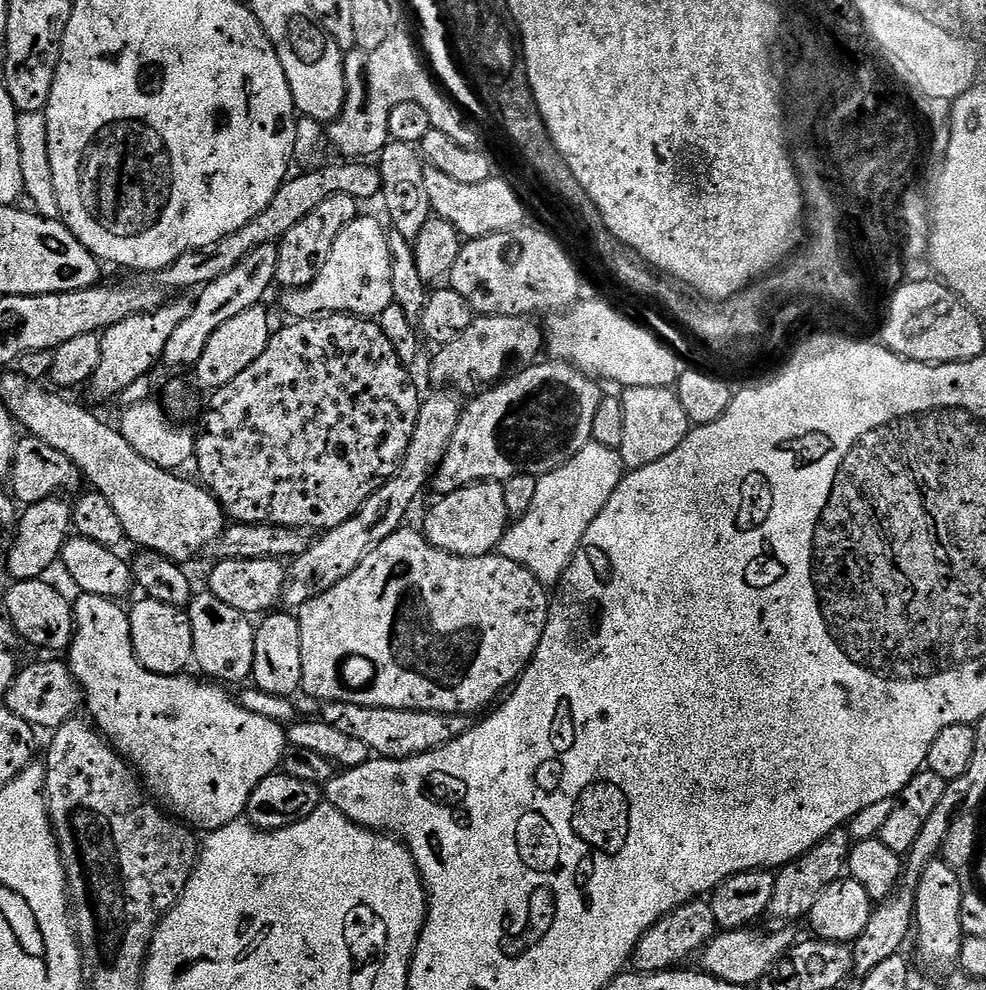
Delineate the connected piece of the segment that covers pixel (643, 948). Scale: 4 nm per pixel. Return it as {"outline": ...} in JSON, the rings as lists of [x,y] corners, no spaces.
{"outline":[[[697,898],[667,912],[658,923],[642,934],[638,946],[632,951],[630,968],[633,972],[670,972],[679,969],[692,955],[703,953],[717,934],[716,919],[711,903]]]}

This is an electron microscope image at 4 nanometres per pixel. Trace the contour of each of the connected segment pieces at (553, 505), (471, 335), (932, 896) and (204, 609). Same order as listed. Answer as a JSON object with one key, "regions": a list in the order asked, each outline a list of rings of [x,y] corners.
{"regions":[[[[589,442],[570,458],[570,462],[539,477],[528,512],[509,523],[500,539],[499,555],[510,558],[510,562],[518,562],[538,584],[559,584],[586,530],[590,530],[590,522],[602,514],[606,502],[610,502],[610,494],[618,490],[625,475],[626,469],[617,449]]],[[[477,315],[470,322],[470,326],[466,326],[466,330],[462,330],[462,334],[458,334],[458,338],[454,338],[454,342],[443,345],[439,349],[440,352],[432,360],[432,380],[436,386],[447,386],[449,389],[455,390],[457,393],[463,394],[465,397],[471,398],[497,384],[509,375],[512,363],[517,360],[517,365],[527,366],[537,359],[536,356],[542,352],[544,344],[544,336],[542,328],[535,324],[535,319],[527,316],[482,316]]],[[[943,858],[931,860],[920,875],[916,887],[916,918],[914,921],[914,944],[920,947],[920,956],[928,964],[953,964],[960,958],[965,942],[962,930],[962,898],[966,885],[960,881],[961,873],[946,866]]],[[[207,590],[197,591],[186,611],[194,635],[193,661],[203,671],[201,673],[224,684],[247,681],[252,675],[256,637],[255,623],[250,622],[251,617],[226,605]]]]}

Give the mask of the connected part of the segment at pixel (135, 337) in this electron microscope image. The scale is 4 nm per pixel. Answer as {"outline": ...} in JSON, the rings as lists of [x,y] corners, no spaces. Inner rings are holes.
{"outline":[[[169,299],[165,307],[155,308],[153,312],[139,312],[136,316],[126,318],[126,322],[118,322],[118,326],[110,326],[100,336],[102,346],[101,361],[90,381],[90,388],[93,388],[100,396],[119,397],[138,378],[148,376],[151,368],[161,363],[166,342],[170,342],[170,337],[174,335],[174,330],[190,314],[193,301]]]}

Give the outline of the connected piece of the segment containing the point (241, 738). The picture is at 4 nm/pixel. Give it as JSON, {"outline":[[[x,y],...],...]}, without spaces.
{"outline":[[[80,594],[77,595],[77,597],[75,597],[74,607],[72,609],[72,619],[76,622],[76,628],[72,632],[72,644],[66,649],[66,663],[68,669],[72,671],[72,677],[76,679],[76,683],[80,686],[82,700],[86,705],[86,712],[88,708],[89,714],[93,716],[91,719],[94,721],[95,727],[99,729],[104,739],[132,765],[145,789],[147,789],[175,819],[204,834],[216,832],[222,826],[241,819],[241,817],[245,815],[248,799],[252,793],[254,793],[255,787],[258,786],[264,778],[275,773],[277,769],[281,767],[284,759],[284,750],[289,747],[285,725],[279,720],[262,718],[262,714],[250,714],[250,710],[243,708],[235,695],[231,696],[230,693],[223,692],[222,689],[224,688],[221,687],[219,683],[209,682],[204,678],[195,680],[194,677],[188,676],[189,674],[163,676],[162,674],[154,674],[150,670],[146,670],[140,665],[138,658],[134,654],[134,646],[130,638],[128,612],[125,611],[125,609],[120,609],[121,605],[117,603],[117,601],[107,600],[101,596],[86,596]]]}

